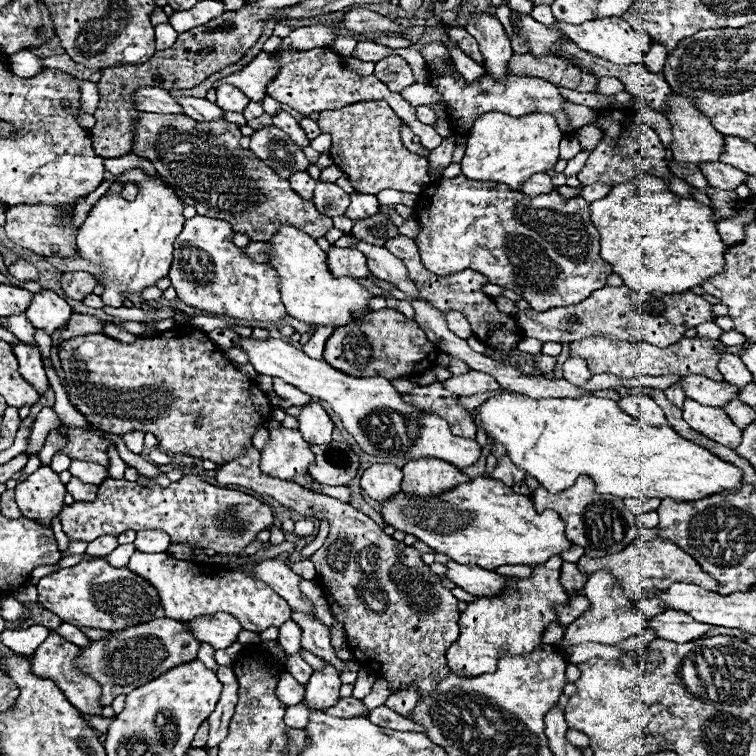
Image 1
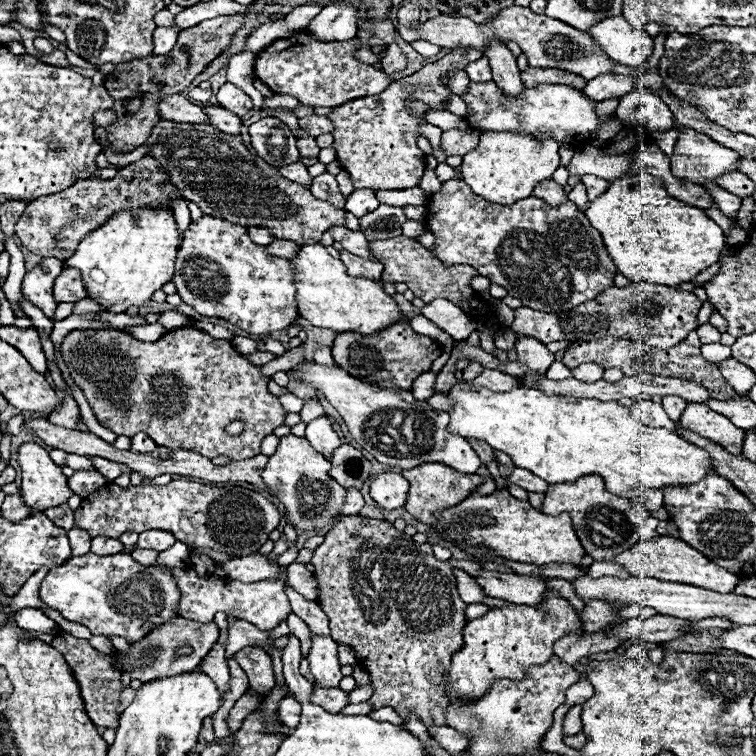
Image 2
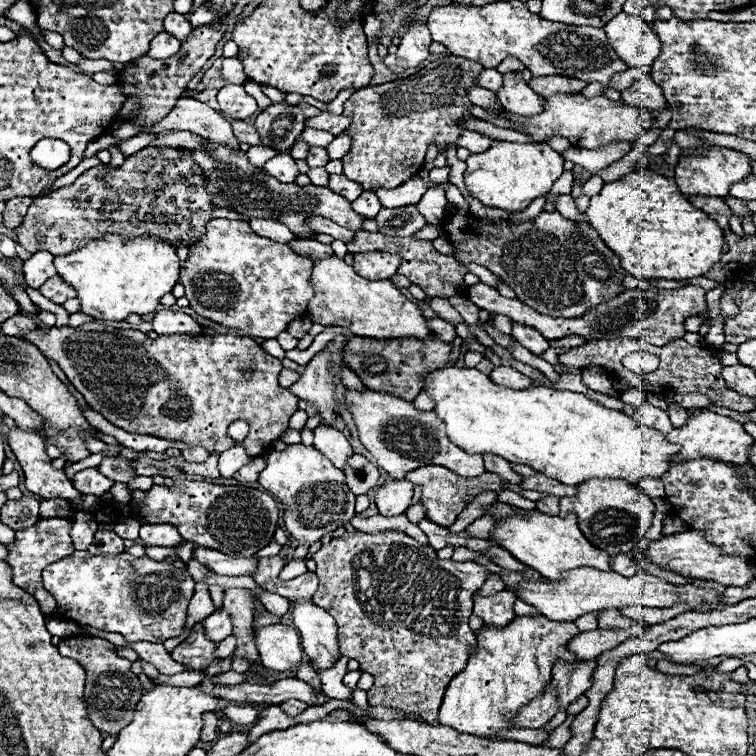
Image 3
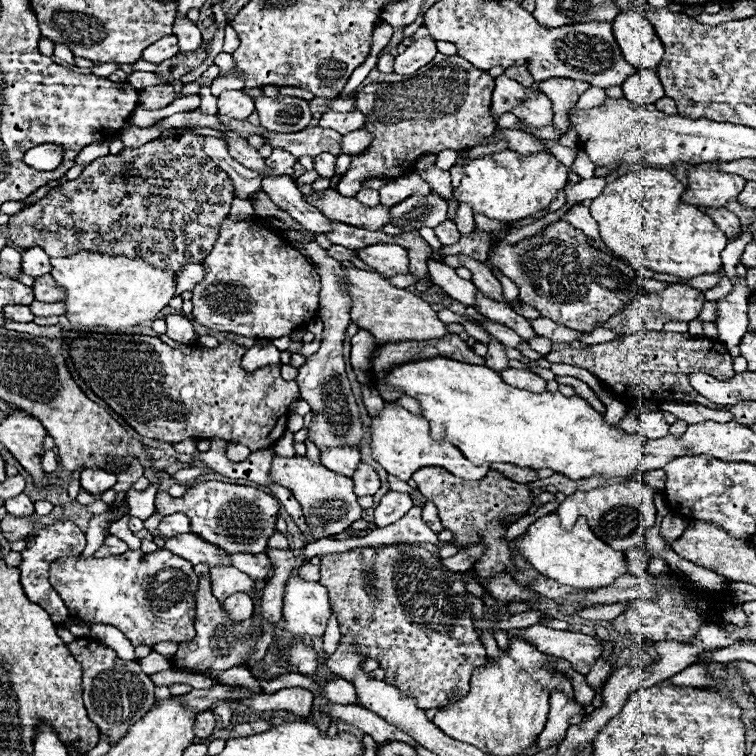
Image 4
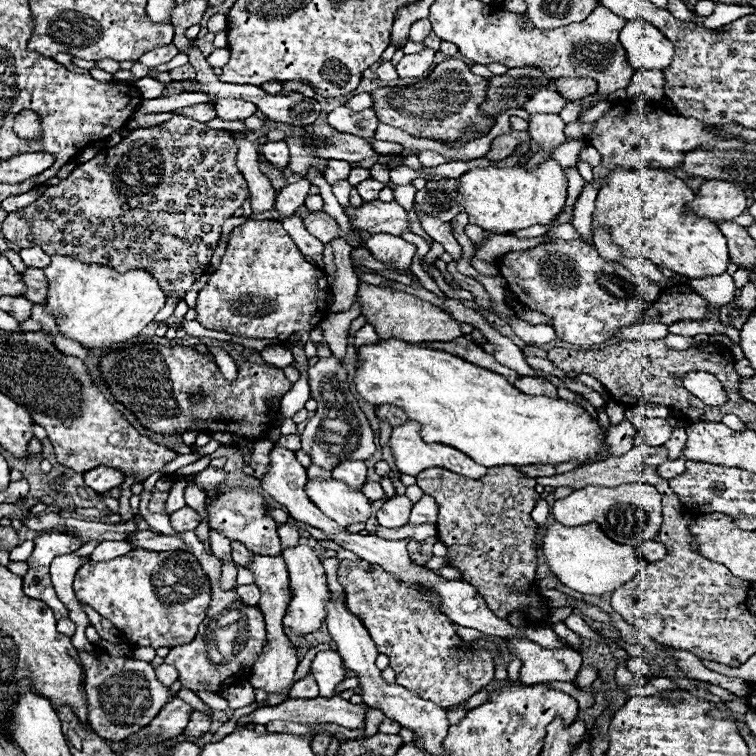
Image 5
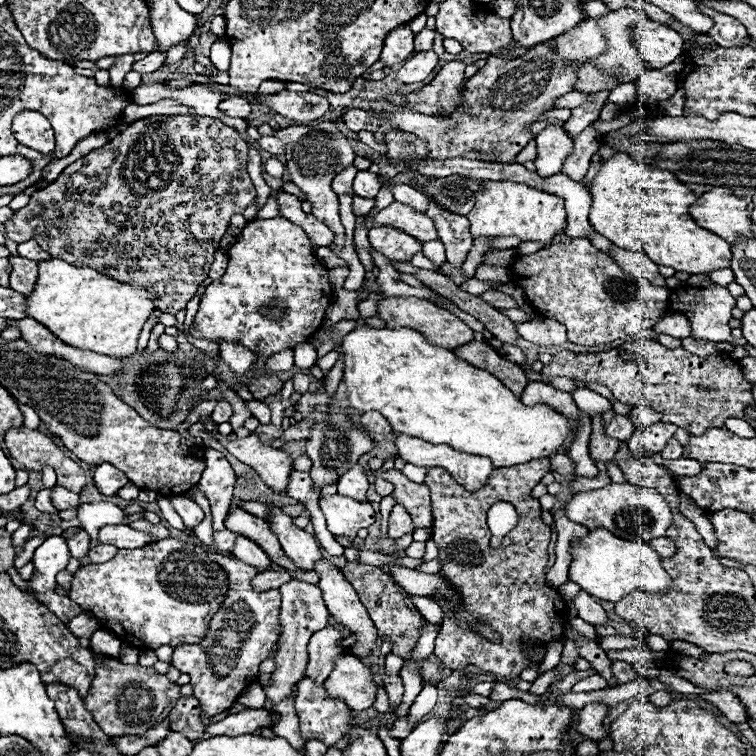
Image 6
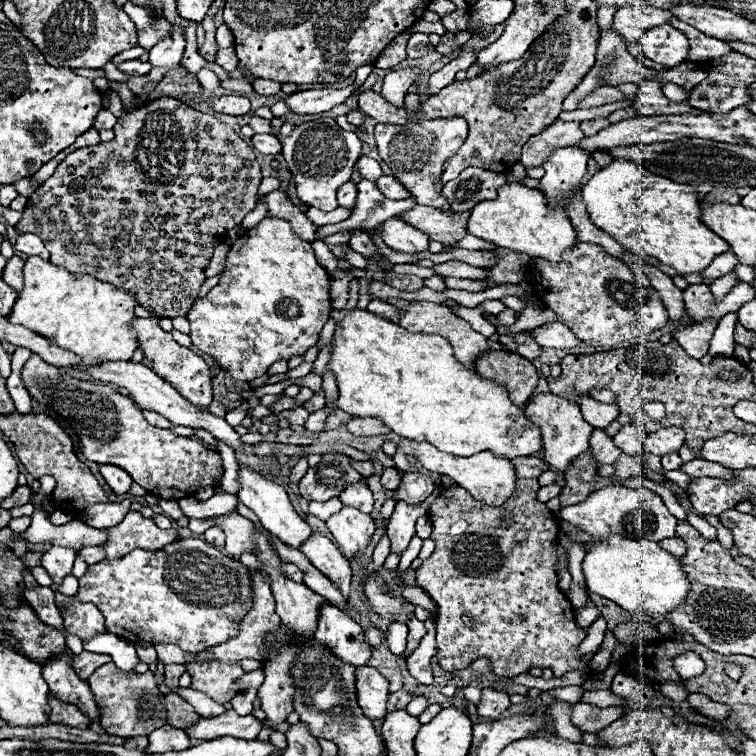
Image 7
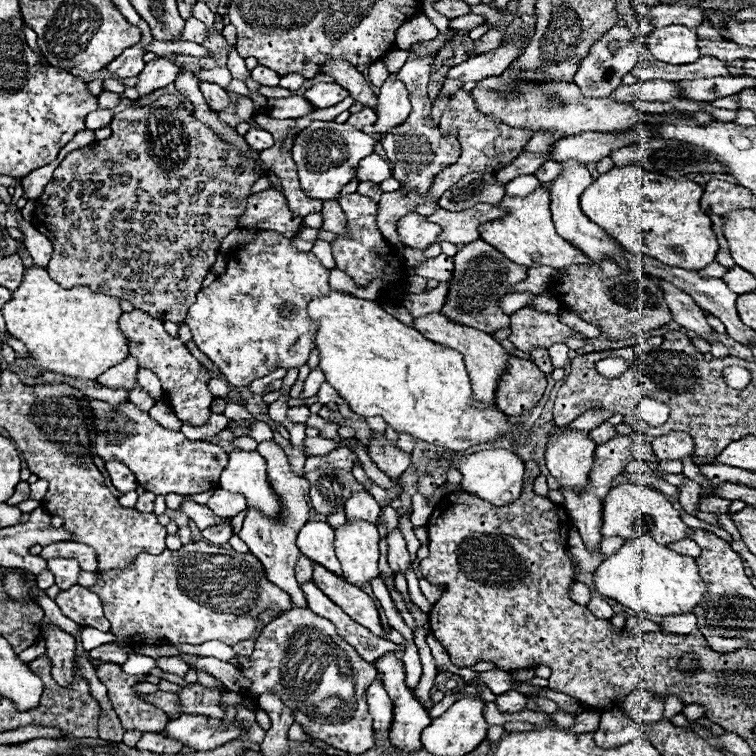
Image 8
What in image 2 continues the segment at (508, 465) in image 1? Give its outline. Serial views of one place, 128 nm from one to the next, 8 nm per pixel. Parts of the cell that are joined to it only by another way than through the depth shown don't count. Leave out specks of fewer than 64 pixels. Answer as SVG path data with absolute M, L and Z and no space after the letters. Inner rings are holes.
M514 468L514 472L508 476L510 484L516 484L528 492L546 492L550 488L550 484L546 484L542 478L534 476L532 472L524 470L524 468Z

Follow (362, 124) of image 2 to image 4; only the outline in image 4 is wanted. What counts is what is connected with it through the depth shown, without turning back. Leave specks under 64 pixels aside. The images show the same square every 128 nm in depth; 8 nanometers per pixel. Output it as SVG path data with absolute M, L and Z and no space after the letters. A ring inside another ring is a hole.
M448 56L444 62L404 82L364 86L356 94L356 110L366 116L364 130L372 134L372 144L352 156L350 168L342 174L336 190L344 196L354 196L366 180L400 178L414 172L412 164L424 154L476 146L476 142L490 136L496 128L488 110L492 90L494 78L484 70L476 70L460 56Z

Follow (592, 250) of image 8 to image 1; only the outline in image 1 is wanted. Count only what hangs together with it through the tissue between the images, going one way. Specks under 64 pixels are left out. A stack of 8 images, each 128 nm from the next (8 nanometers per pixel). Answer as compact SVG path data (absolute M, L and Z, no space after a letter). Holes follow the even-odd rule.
M474 10L464 28L478 40L480 52L486 60L486 72L494 78L506 76L506 64L508 58L512 58L512 48L510 38L506 36L506 30L500 24L500 20L488 12Z

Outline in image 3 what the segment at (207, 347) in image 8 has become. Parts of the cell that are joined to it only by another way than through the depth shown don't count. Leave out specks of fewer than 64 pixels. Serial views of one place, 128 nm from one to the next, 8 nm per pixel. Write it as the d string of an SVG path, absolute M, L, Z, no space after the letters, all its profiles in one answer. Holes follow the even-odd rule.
M216 218L206 224L206 234L200 238L200 242L190 246L188 260L180 268L180 284L186 290L190 308L194 308L200 316L228 328L242 328L244 332L248 332L248 336L276 338L288 328L292 320L304 316L308 300L312 298L312 286L308 284L310 274L310 258L294 254L286 244L256 236L250 224L244 220Z

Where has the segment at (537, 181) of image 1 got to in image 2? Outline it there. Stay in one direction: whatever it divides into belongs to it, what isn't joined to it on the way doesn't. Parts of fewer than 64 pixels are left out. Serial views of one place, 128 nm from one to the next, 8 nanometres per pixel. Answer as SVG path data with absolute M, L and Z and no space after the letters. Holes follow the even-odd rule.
M554 180L538 182L538 184L534 186L534 196L544 198L544 200L546 200L548 204L552 204L552 206L558 206L558 204L562 204L562 202L566 200L566 194L564 194L562 186L556 184Z

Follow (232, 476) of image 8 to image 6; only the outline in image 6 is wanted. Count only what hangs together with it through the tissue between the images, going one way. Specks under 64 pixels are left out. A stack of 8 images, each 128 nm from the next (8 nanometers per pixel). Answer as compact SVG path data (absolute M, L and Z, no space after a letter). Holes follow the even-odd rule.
M272 506L274 512L268 518L272 530L276 532L276 536L280 538L282 550L286 552L288 558L292 558L292 562L296 566L300 566L302 570L314 570L316 562L322 558L320 554L320 546L316 544L316 538L304 530L298 530L292 524L292 518L286 516L280 508Z

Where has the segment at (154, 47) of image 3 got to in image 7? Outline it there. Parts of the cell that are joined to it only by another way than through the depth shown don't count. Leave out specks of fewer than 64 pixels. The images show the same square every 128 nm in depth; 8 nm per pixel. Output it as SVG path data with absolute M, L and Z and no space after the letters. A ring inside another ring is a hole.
M126 60L126 62L118 64L118 68L128 76L144 76L152 70L152 64L150 62L140 62L140 60Z

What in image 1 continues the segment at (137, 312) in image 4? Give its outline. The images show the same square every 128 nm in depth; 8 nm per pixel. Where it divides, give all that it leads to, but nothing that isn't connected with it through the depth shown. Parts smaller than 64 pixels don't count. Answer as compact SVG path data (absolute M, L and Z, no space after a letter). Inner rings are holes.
M130 168L112 180L108 192L92 206L76 236L78 254L100 266L104 286L102 300L106 306L120 308L122 302L118 302L118 296L122 292L142 292L146 286L168 276L174 252L172 244L186 222L182 212L184 202L180 202L168 184L162 178L146 174L142 168ZM128 182L138 186L138 196L134 200L124 200L120 194L122 186Z

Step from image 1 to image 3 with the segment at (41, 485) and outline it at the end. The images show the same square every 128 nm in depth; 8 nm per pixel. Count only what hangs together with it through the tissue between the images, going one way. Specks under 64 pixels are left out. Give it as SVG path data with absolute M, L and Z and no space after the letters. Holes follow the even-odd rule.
M20 428L10 430L8 444L24 470L24 484L32 494L46 500L74 500L82 496L72 486L64 470L52 468L52 460L46 454L46 442L40 432L24 432Z

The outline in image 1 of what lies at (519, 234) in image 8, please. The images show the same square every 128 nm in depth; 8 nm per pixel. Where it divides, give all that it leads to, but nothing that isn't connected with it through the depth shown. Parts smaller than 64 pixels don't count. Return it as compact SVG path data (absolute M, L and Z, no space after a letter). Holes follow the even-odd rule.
M500 112L482 114L468 132L466 154L460 162L462 174L470 180L508 184L512 190L518 190L522 180L536 172L546 172L546 166L558 162L558 144L562 136L564 132L558 128L556 118L548 112L532 112L522 118Z

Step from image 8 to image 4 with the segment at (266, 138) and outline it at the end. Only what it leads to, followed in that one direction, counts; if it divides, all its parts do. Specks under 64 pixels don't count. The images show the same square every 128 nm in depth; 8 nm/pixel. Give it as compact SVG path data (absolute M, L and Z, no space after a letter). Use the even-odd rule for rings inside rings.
M274 150L265 160L266 170L270 176L292 176L296 158L286 150Z

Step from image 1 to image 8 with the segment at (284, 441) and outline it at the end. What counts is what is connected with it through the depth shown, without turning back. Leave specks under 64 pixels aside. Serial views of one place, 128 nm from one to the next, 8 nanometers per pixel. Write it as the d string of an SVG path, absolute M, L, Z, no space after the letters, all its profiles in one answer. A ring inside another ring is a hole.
M346 520L340 528L334 528L336 532L336 554L340 558L344 578L354 584L366 584L374 576L380 574L378 570L378 530L376 524L366 520Z

